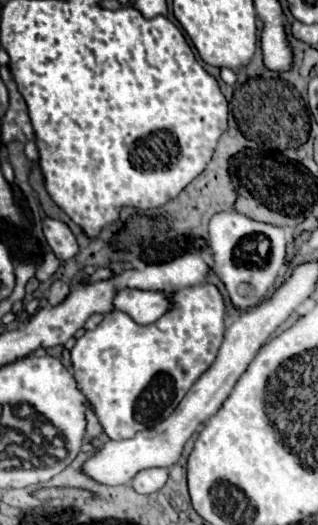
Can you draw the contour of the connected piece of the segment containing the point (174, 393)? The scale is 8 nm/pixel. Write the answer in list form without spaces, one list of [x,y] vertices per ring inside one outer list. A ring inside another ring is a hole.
[[[198,285],[174,293],[176,309],[168,311],[152,325],[136,325],[126,313],[110,311],[104,321],[76,339],[72,347],[74,379],[84,397],[92,403],[94,413],[110,439],[130,439],[138,431],[148,429],[168,417],[194,381],[216,359],[218,347],[224,339],[224,299],[214,285]]]

